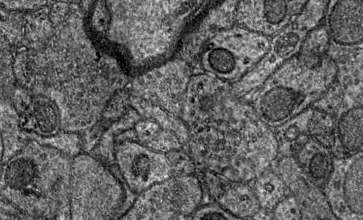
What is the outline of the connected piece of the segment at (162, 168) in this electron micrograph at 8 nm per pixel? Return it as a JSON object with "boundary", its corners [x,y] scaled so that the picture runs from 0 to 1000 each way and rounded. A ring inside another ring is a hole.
{"boundary":[[[380,641],[320,655],[317,718],[355,855],[375,882],[477,800],[457,700],[430,691]]]}

